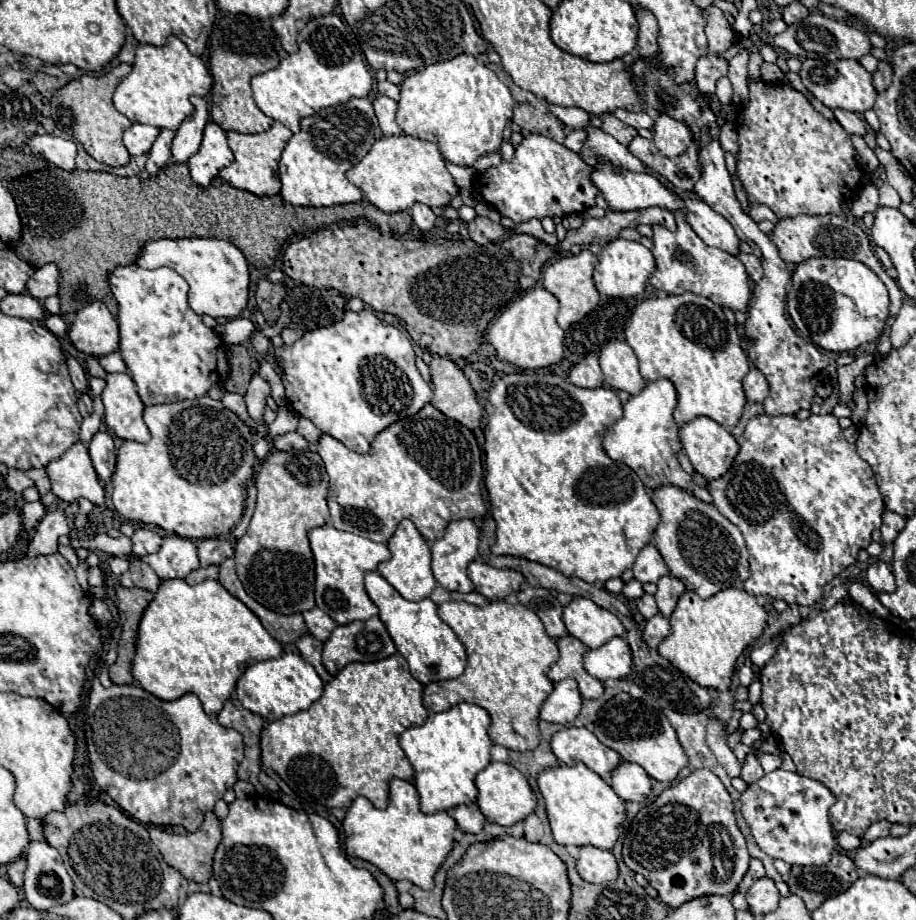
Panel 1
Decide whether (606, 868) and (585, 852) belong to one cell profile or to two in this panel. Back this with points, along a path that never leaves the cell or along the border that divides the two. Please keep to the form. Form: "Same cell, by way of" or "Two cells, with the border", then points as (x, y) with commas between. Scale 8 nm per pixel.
Same cell, by way of (595, 862)

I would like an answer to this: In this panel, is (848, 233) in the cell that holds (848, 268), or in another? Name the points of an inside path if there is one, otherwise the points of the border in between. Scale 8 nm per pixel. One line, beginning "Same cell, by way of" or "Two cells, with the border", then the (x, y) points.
Two cells, with the border (796, 265), (812, 257), (825, 256), (831, 258), (845, 257), (861, 261), (864, 265), (870, 267), (886, 286), (891, 301), (889, 316)

